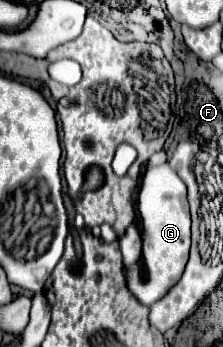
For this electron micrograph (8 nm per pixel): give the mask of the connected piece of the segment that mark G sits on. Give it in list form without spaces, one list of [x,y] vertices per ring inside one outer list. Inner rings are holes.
[[[169,164],[149,168],[143,174],[139,196],[137,196],[137,210],[141,216],[143,262],[145,262],[146,278],[149,284],[145,284],[145,276],[141,274],[141,268],[133,264],[127,268],[127,286],[139,302],[150,306],[169,292],[173,284],[179,282],[185,270],[185,264],[189,258],[189,246],[191,246],[191,216],[189,216],[189,204],[187,204],[187,188]]]

